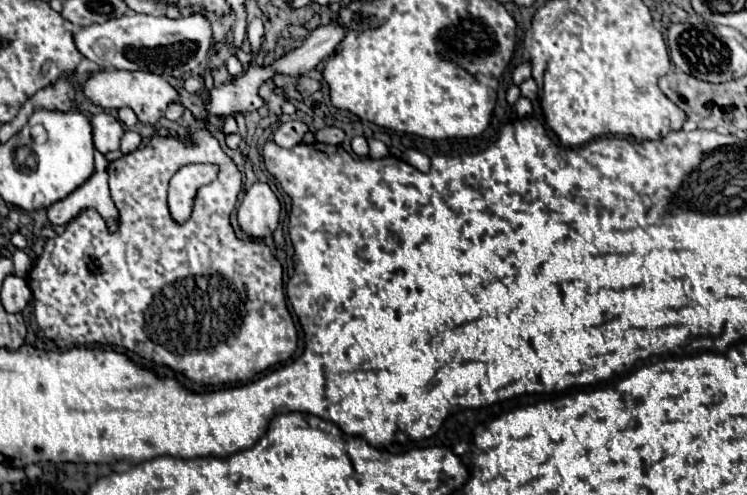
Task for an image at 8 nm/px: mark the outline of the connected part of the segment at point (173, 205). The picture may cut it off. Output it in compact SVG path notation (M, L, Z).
M196 164L181 167L169 183L169 211L175 223L185 223L193 213L193 199L205 183L211 183L217 177L218 166Z

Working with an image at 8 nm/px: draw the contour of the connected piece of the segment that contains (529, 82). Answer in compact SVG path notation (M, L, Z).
M530 77L520 85L521 95L534 101L537 98L538 85L535 80Z

